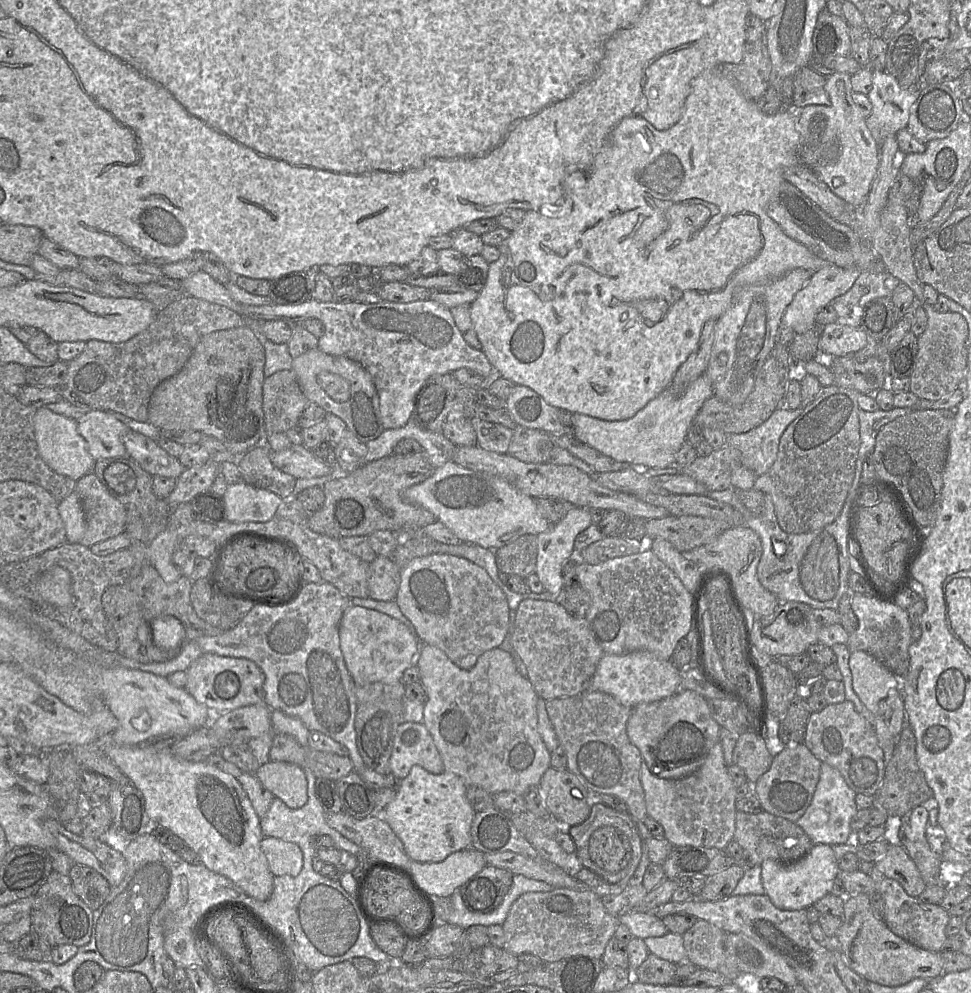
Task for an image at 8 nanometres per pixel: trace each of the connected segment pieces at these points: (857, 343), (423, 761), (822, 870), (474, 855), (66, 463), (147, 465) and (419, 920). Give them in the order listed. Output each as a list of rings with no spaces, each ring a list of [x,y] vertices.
[[[828,324],[822,328],[819,350],[823,358],[853,355],[865,348],[870,342],[867,334],[859,327],[847,324]]]
[[[403,722],[399,725],[394,739],[390,757],[391,772],[398,778],[404,779],[414,765],[419,765],[432,774],[441,774],[445,771],[440,753],[425,725],[423,723]]]
[[[814,844],[804,857],[790,864],[764,860],[761,869],[766,895],[774,906],[783,910],[800,910],[813,906],[819,899],[831,893],[834,880],[841,872],[833,848],[828,844]]]
[[[469,847],[450,854],[442,862],[421,863],[412,860],[408,869],[412,872],[418,884],[433,896],[450,897],[456,888],[461,887],[486,865],[485,854],[473,847]]]
[[[43,406],[37,409],[34,417],[34,434],[40,456],[56,473],[77,482],[84,475],[93,472],[96,461],[89,453],[87,443],[78,430],[77,420],[57,414]]]
[[[130,430],[124,436],[127,456],[136,461],[152,476],[177,479],[185,467],[179,459],[168,454],[157,442],[139,432]]]
[[[382,868],[373,870],[365,880],[362,901],[371,914],[396,919],[408,933],[423,931],[431,917],[430,906],[413,891],[408,881],[401,875]]]

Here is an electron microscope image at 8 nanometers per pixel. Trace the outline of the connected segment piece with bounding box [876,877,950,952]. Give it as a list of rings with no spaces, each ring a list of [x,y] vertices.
[[[877,877],[877,892],[885,902],[884,922],[897,936],[908,943],[930,952],[939,952],[947,939],[946,926],[950,915],[939,904],[922,902],[907,894],[901,884],[887,877]]]

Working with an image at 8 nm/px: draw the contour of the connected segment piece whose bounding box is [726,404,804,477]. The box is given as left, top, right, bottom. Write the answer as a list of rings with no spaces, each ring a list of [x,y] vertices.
[[[804,405],[798,409],[786,409],[779,406],[771,416],[761,425],[740,434],[726,434],[727,446],[738,449],[741,452],[741,464],[751,470],[756,477],[766,473],[774,464],[779,447],[779,440],[787,426],[796,419],[804,409]]]

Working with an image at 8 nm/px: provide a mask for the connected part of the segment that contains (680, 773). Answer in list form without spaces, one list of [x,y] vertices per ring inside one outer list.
[[[680,690],[652,703],[631,709],[627,735],[638,748],[649,770],[662,779],[680,779],[696,772],[714,745],[720,742],[721,726],[711,717],[708,700],[691,690]]]

